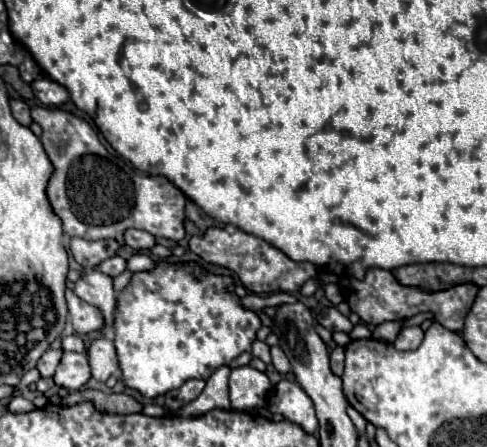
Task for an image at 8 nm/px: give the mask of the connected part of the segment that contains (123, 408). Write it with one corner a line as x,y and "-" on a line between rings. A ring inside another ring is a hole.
77,390
69,392
67,398
63,398
63,406
73,406
79,402
91,402
101,412
117,412
117,414
129,414
129,412
141,412
143,404
137,402
129,394
105,394
101,390

